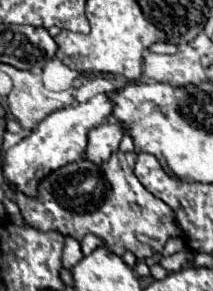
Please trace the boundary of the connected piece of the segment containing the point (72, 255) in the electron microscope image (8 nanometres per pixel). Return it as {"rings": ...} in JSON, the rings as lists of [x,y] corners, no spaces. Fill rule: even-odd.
{"rings":[[[66,236],[64,240],[66,242],[64,242],[64,258],[62,258],[62,262],[64,262],[64,268],[70,268],[72,264],[76,264],[76,260],[80,260],[82,252],[80,252],[78,240],[74,240],[72,236]]]}

